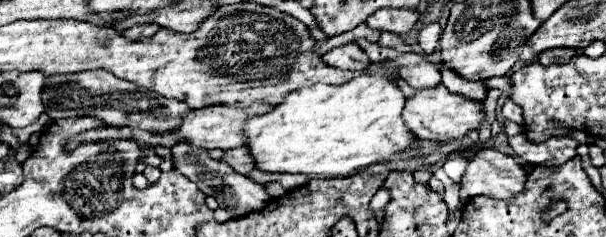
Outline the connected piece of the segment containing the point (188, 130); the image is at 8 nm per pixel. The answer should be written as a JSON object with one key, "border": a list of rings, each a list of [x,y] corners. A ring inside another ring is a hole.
{"border":[[[219,104],[212,106],[202,106],[202,108],[190,108],[186,114],[182,114],[182,122],[178,126],[178,130],[168,130],[164,134],[156,134],[156,132],[148,132],[148,130],[136,130],[136,128],[114,128],[114,126],[100,126],[94,130],[86,130],[78,136],[74,136],[70,142],[66,142],[68,152],[76,150],[76,146],[80,144],[88,144],[88,142],[106,142],[106,140],[120,140],[120,138],[128,138],[128,140],[136,140],[140,144],[140,148],[156,148],[156,146],[164,146],[164,148],[172,148],[174,142],[182,142],[188,140],[188,144],[194,144],[198,148],[220,148],[220,150],[230,150],[230,148],[238,148],[238,146],[246,146],[244,142],[244,134],[242,134],[242,124],[246,122],[246,118],[241,112],[241,108],[225,107]]]}

